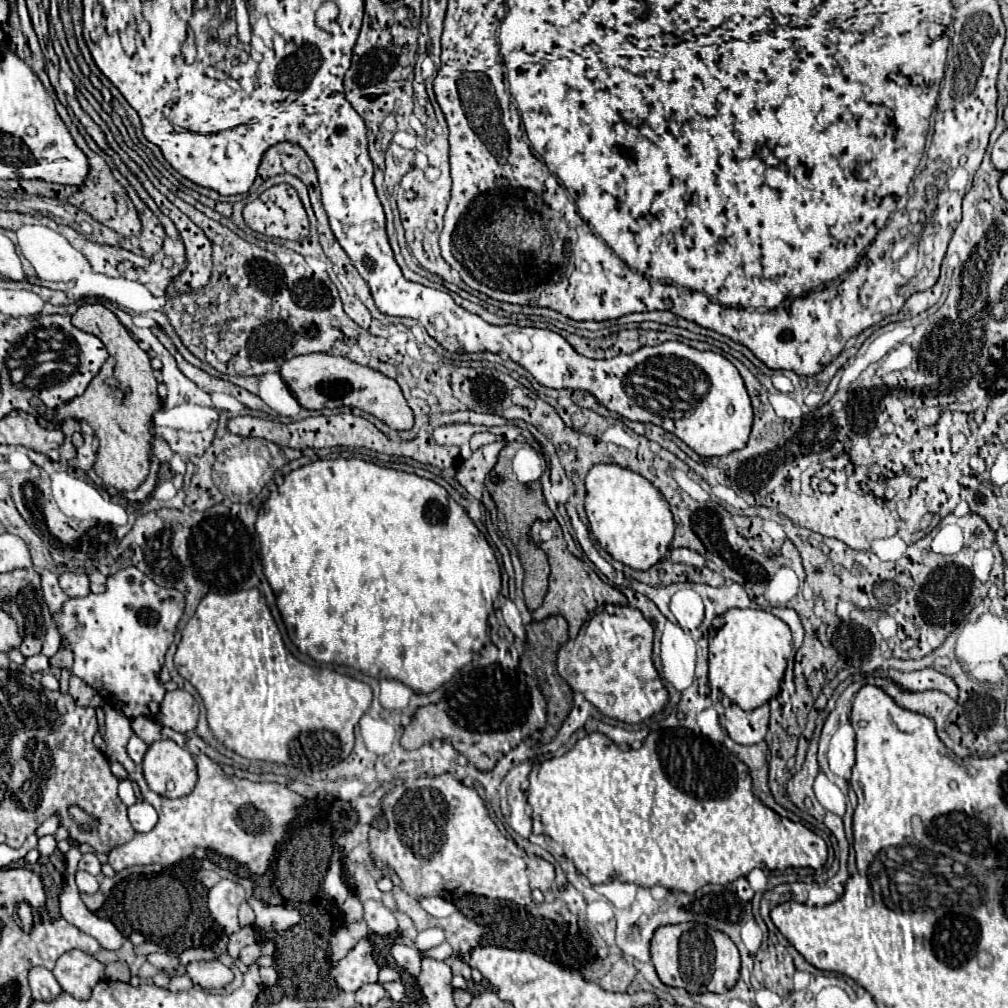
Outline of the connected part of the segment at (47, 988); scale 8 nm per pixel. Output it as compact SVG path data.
M32 967L28 973L28 985L32 991L32 999L36 1001L50 1001L62 993L62 987L54 979L52 971L44 967Z

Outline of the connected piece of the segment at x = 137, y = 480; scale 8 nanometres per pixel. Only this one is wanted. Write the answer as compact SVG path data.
M86 303L82 305L74 315L72 315L72 323L74 327L96 335L108 349L110 357L106 359L106 363L102 365L100 373L90 381L90 387L84 391L84 395L80 395L78 399L72 399L70 403L66 403L64 415L58 419L66 419L72 417L76 421L88 421L90 427L94 429L96 437L98 437L98 459L94 463L94 471L96 475L108 485L114 487L118 491L134 491L140 487L140 483L144 483L144 479L150 473L150 449L152 449L152 415L160 409L160 397L156 393L158 381L154 377L152 365L150 365L150 357L146 351L142 351L138 347L138 343L130 337L128 329L118 321L118 317L106 309L100 303Z

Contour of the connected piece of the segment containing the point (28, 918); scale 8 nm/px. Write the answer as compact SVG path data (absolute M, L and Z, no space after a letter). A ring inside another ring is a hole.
M21 902L17 905L18 915L25 926L32 926L34 924L34 911L32 907L26 902Z

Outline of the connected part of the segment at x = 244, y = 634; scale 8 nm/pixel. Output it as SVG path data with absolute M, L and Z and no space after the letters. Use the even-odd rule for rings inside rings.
M258 589L206 595L182 629L174 665L200 693L208 713L208 727L220 743L246 759L290 765L302 773L324 771L346 759L354 747L354 727L372 703L370 685L332 669L298 661L284 647L276 621Z

